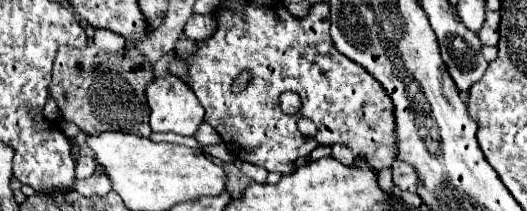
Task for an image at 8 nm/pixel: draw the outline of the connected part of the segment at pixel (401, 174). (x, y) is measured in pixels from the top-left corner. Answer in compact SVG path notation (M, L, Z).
M394 161L392 163L392 181L402 191L416 193L418 175L416 175L416 171L412 171L412 167L408 163L404 163L404 161Z

